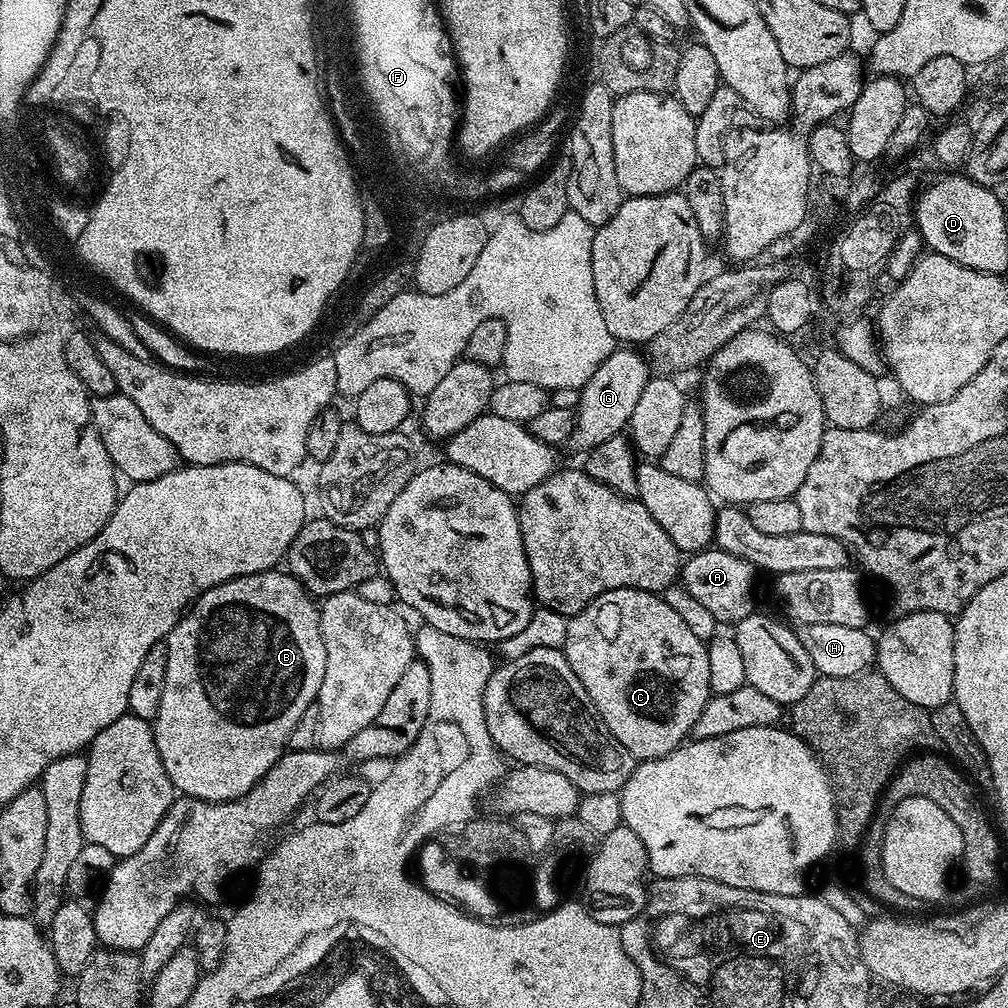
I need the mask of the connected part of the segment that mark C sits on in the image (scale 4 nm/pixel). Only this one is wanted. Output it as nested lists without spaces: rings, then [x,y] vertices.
[[[619,588],[594,598],[594,602],[590,602],[581,612],[577,612],[575,616],[569,619],[562,651],[566,662],[570,662],[570,670],[574,670],[578,682],[582,682],[586,694],[590,694],[590,702],[594,702],[600,715],[600,721],[608,727],[610,734],[614,734],[614,738],[618,738],[618,742],[622,742],[622,746],[626,746],[628,753],[637,762],[657,760],[685,743],[689,739],[694,722],[698,722],[698,716],[702,714],[708,697],[712,695],[707,643],[700,640],[698,634],[692,633],[686,627],[686,622],[682,622],[682,617],[675,610],[670,610],[670,606],[665,602],[663,595],[655,592],[647,592],[637,588]]]

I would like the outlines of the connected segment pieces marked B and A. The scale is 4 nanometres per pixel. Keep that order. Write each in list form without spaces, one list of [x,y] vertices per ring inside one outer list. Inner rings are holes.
[[[284,570],[239,576],[203,592],[174,626],[166,643],[168,646],[166,686],[162,686],[162,706],[158,706],[158,714],[155,720],[151,721],[151,725],[154,742],[162,758],[162,766],[166,766],[166,774],[170,778],[173,789],[180,796],[192,796],[196,800],[215,804],[245,796],[280,761],[288,748],[290,730],[298,726],[298,718],[302,718],[302,714],[306,714],[306,710],[316,703],[316,695],[320,692],[322,678],[326,674],[326,646],[322,642],[317,601],[295,576]]]
[[[709,546],[703,552],[691,553],[683,561],[679,579],[690,598],[694,598],[694,602],[714,614],[717,625],[734,626],[757,607],[756,596],[752,593],[752,583],[755,582],[756,576],[757,569],[753,568],[750,562],[734,558],[734,554],[726,554],[721,548]]]

